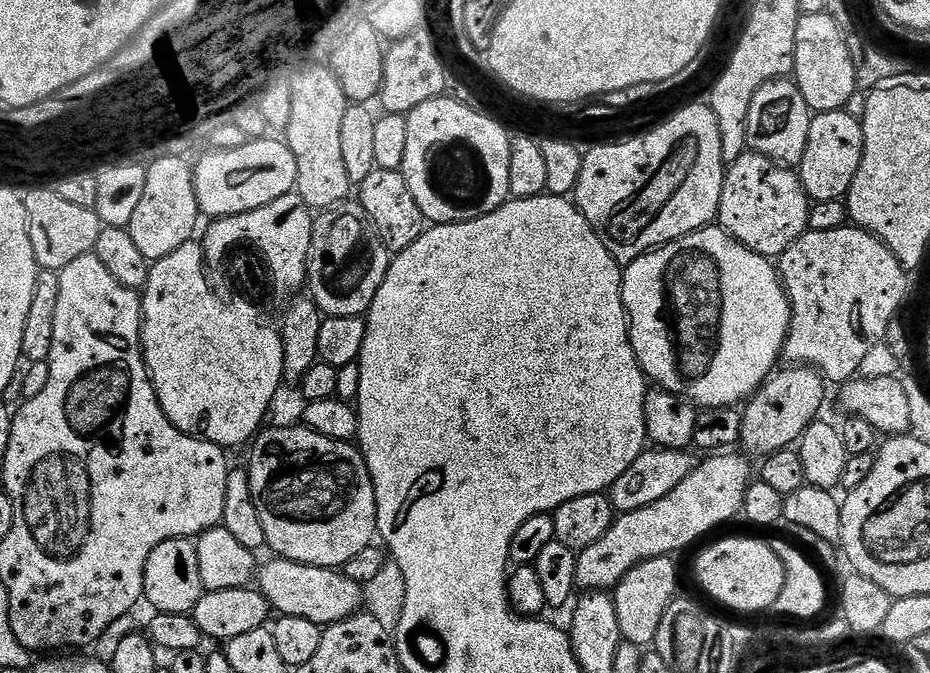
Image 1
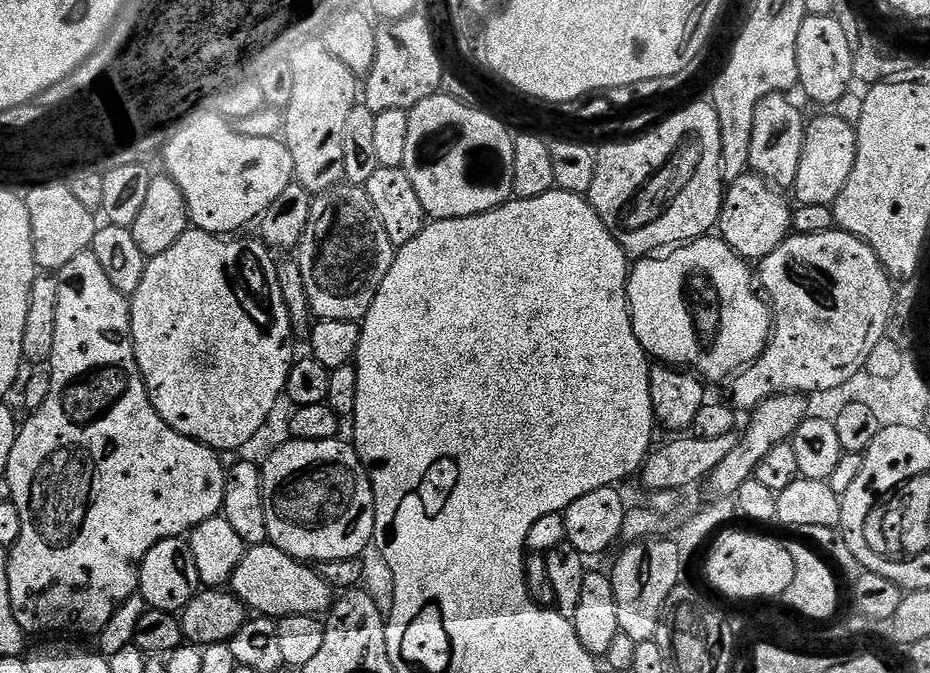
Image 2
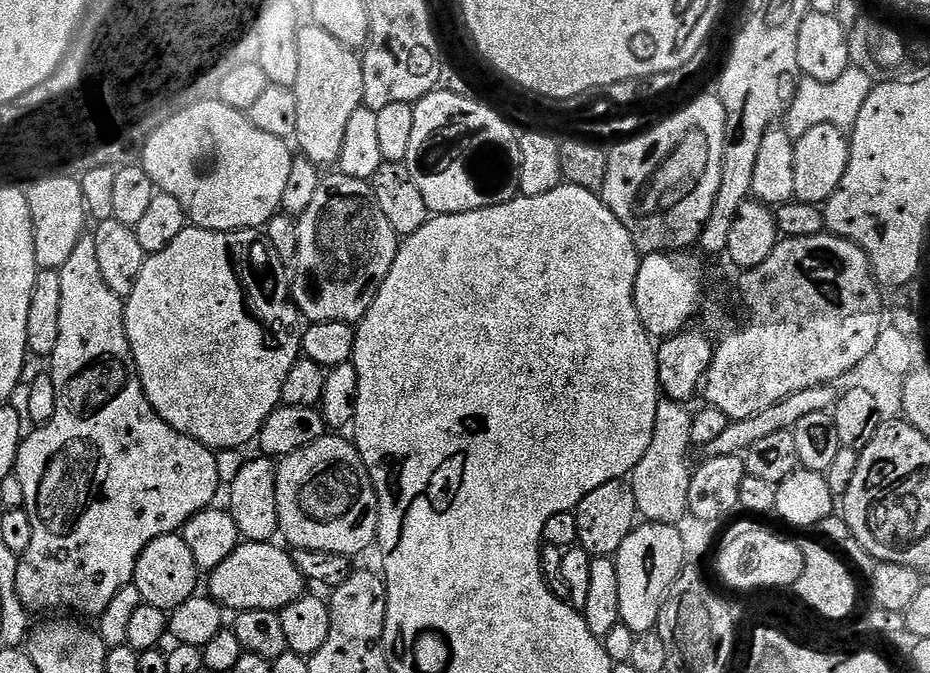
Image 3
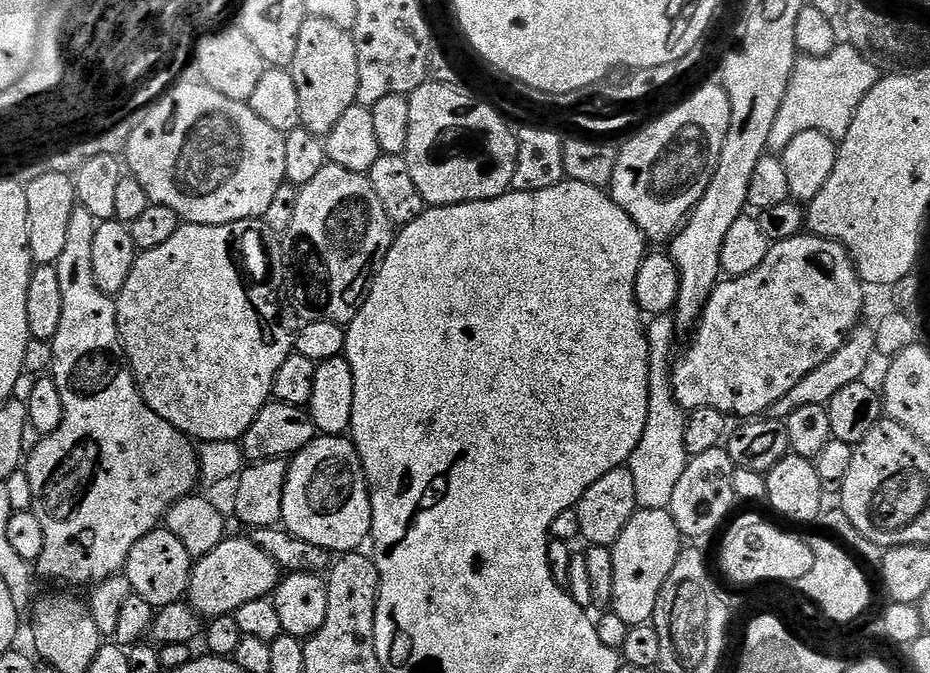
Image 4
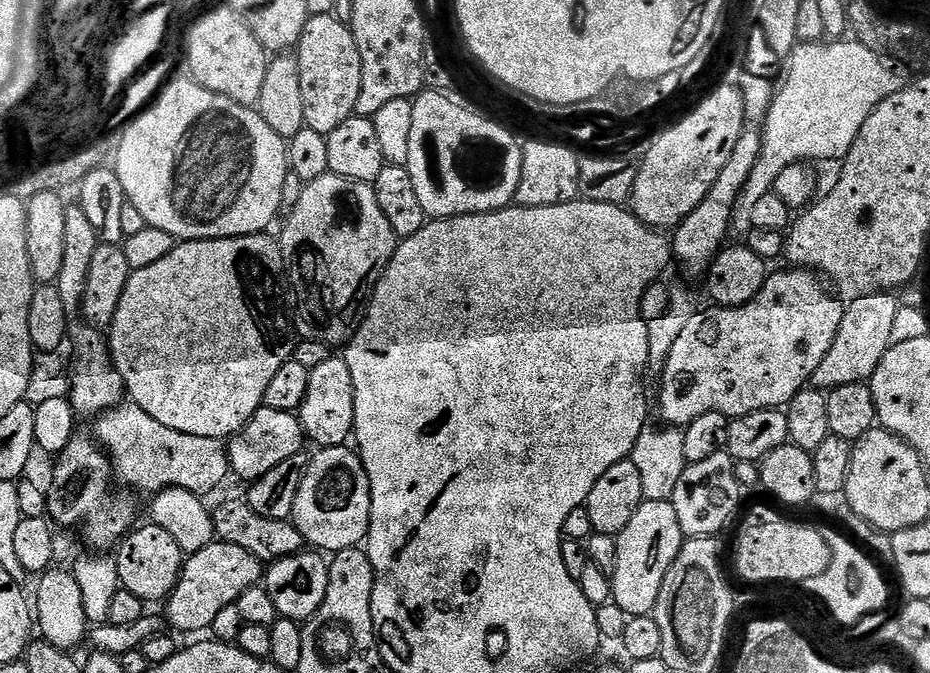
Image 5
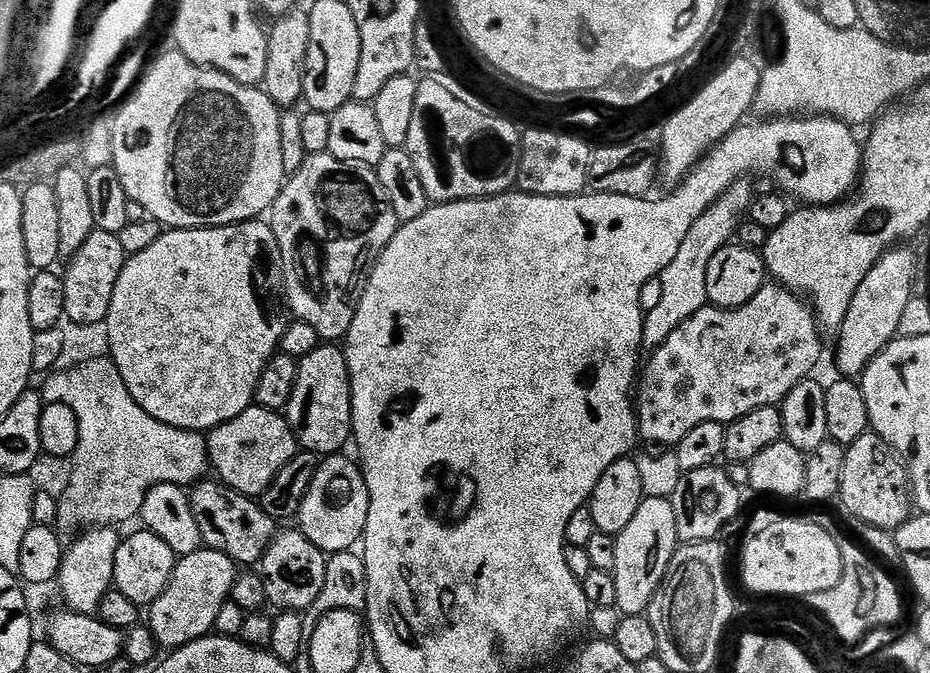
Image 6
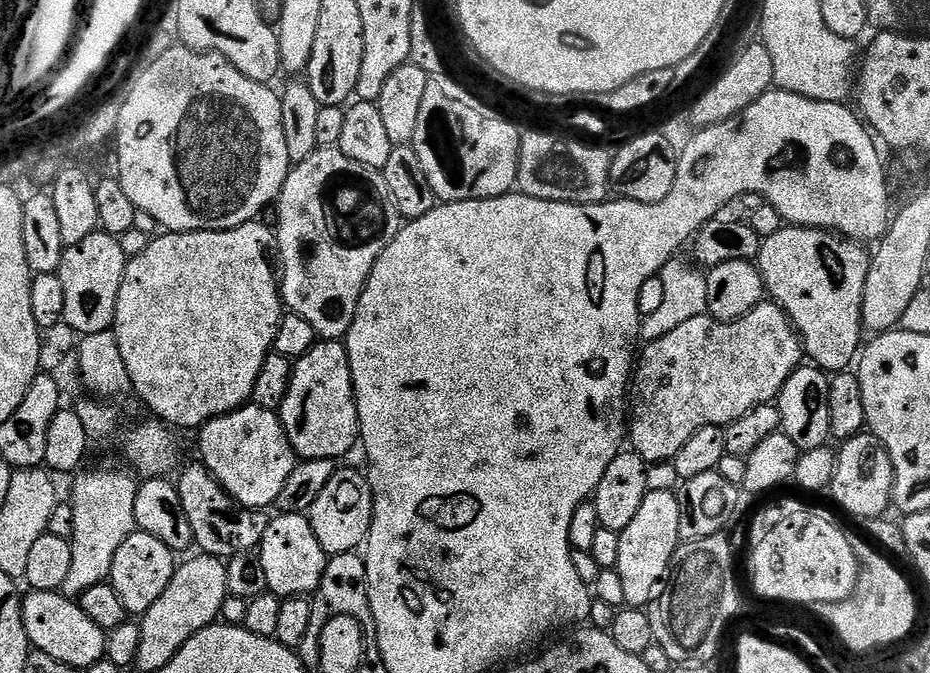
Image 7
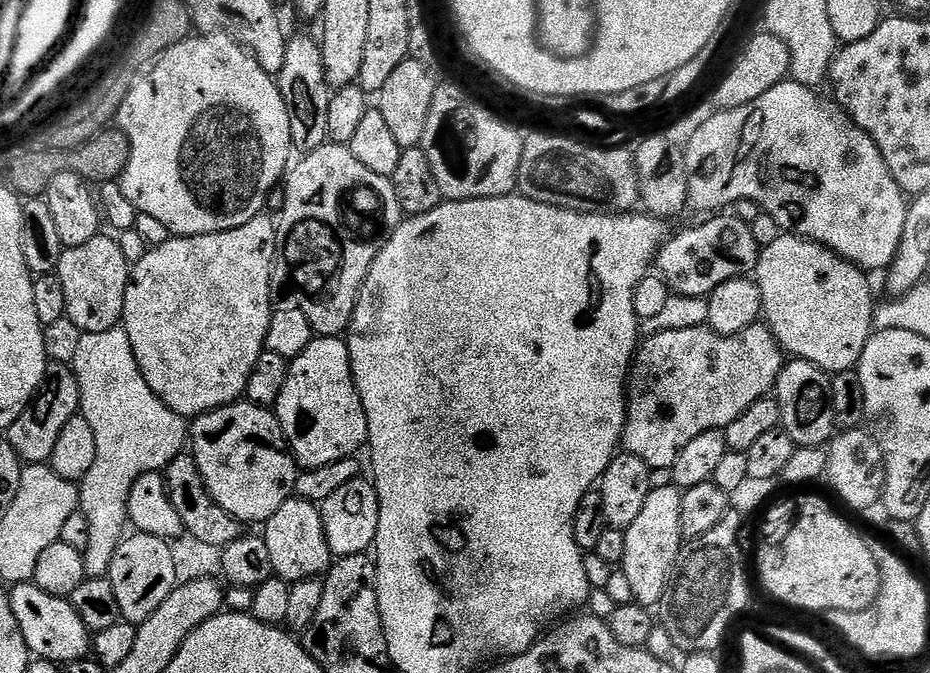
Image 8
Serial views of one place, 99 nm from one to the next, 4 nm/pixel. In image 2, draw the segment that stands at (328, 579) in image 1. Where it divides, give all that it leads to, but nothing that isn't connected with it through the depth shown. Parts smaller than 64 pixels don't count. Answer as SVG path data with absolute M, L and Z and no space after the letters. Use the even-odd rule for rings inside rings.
M270 542L249 547L234 570L230 591L244 607L264 618L285 616L323 617L334 603L334 589L315 567L295 560Z

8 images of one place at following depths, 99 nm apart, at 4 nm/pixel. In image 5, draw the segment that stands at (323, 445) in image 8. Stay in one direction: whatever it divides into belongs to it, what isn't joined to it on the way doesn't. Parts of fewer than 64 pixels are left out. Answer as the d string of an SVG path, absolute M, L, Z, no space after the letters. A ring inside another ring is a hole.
M329 355L326 362L311 368L310 386L306 390L306 398L302 402L298 415L305 437L311 443L313 440L317 449L343 448L349 443L354 432L354 378L350 378L350 366L344 361L343 355Z

